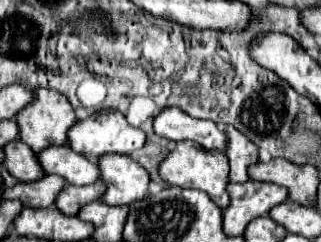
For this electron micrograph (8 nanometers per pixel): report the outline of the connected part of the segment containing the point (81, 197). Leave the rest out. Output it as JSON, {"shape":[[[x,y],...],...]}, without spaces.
{"shape":[[[98,181],[96,185],[86,185],[86,187],[74,187],[74,185],[66,185],[64,193],[60,193],[60,199],[56,199],[56,207],[66,213],[66,215],[78,215],[78,211],[92,203],[98,201],[106,191],[106,185],[102,181]]]}

